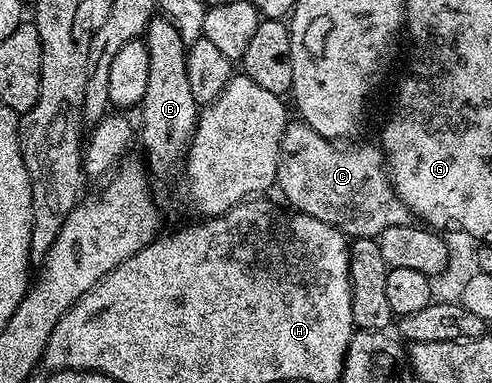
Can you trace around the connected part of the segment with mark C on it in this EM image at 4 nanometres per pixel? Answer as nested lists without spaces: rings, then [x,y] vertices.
[[[301,120],[288,121],[281,136],[275,177],[277,190],[283,193],[282,201],[292,211],[308,214],[317,220],[325,220],[325,224],[333,224],[333,228],[337,228],[351,240],[378,239],[379,234],[385,232],[385,228],[412,225],[411,210],[399,199],[394,186],[391,185],[391,175],[387,172],[382,149],[375,145],[363,146],[360,150],[346,150],[343,146],[346,145],[321,136],[321,132],[313,132],[313,128],[309,128],[309,124]]]

